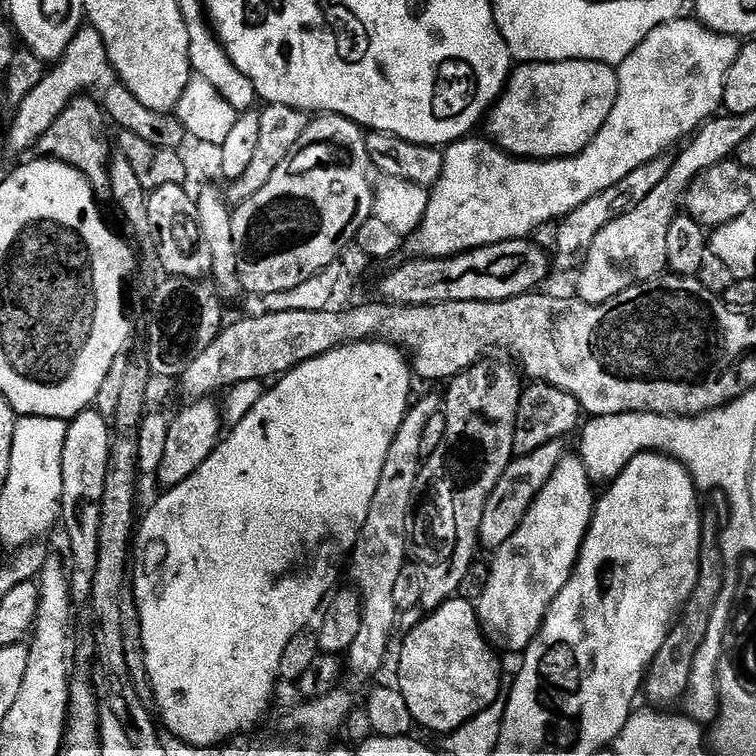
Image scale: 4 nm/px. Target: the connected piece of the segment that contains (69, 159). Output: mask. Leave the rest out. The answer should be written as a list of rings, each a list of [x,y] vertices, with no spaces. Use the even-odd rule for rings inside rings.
[[[81,94],[75,100],[71,100],[58,114],[58,118],[46,134],[42,134],[38,145],[41,157],[49,160],[57,160],[74,170],[78,170],[93,189],[102,190],[109,187],[108,172],[114,155],[114,144],[108,141],[109,123],[106,121],[103,107],[91,100],[91,95]]]

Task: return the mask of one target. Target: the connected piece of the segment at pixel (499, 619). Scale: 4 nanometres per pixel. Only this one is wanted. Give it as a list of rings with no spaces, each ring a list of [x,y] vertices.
[[[565,455],[560,465],[554,470],[554,474],[550,474],[550,482],[546,482],[546,486],[542,486],[542,490],[534,498],[518,530],[514,530],[514,534],[506,538],[501,548],[495,549],[496,561],[491,561],[489,580],[486,582],[485,589],[482,590],[478,603],[478,615],[484,639],[492,645],[493,649],[501,653],[504,651],[520,654],[530,646],[530,642],[538,634],[548,608],[562,590],[562,586],[570,582],[572,571],[576,568],[582,542],[586,538],[592,516],[596,512],[598,496],[597,493],[592,493],[592,489],[594,489],[594,483],[587,476],[586,466],[580,456]]]

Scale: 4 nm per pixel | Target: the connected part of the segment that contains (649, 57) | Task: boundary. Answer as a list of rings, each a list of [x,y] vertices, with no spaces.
[[[677,18],[658,26],[618,66],[618,102],[610,110],[610,118],[598,134],[577,156],[562,160],[522,160],[497,148],[491,140],[465,138],[443,149],[442,178],[430,189],[426,214],[418,230],[407,237],[406,248],[411,255],[426,260],[445,260],[448,256],[461,256],[475,248],[494,246],[498,242],[527,240],[543,224],[559,222],[582,202],[590,202],[602,190],[610,190],[626,174],[634,174],[638,166],[665,155],[676,143],[691,137],[705,122],[721,111],[724,87],[730,66],[738,58],[742,44],[735,36],[723,36],[705,27],[695,18]]]

